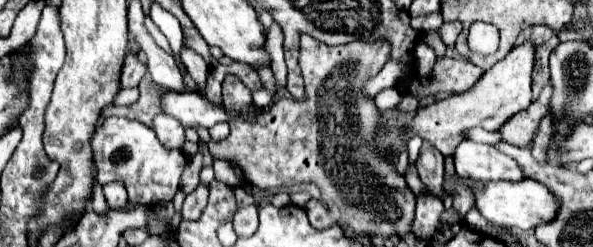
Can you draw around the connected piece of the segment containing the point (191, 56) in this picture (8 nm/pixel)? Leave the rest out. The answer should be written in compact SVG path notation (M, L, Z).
M182 46L180 48L180 58L188 70L188 74L194 78L194 82L198 84L198 92L202 92L204 84L206 84L206 74L208 74L208 64L204 62L204 58L200 54L196 54L194 50Z

